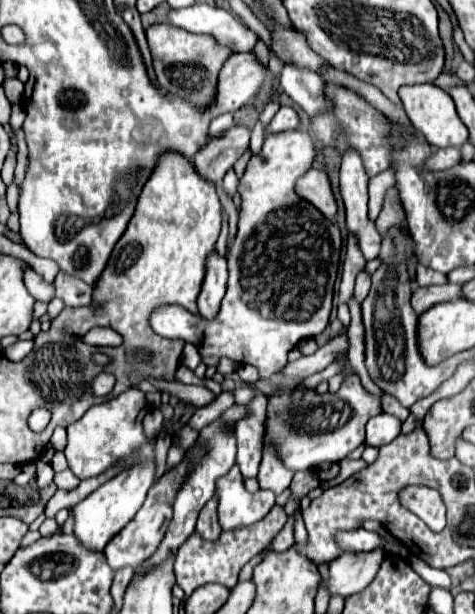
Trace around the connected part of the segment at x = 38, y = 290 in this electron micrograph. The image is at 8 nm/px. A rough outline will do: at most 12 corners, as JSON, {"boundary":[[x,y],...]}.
{"boundary":[[27,263],[24,284],[34,300],[48,304],[54,286],[46,284]]}

